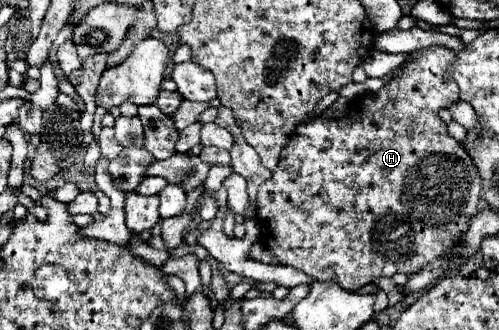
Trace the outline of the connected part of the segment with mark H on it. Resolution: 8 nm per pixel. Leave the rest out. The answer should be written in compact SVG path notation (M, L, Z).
M430 46L418 54L410 64L398 70L398 74L376 94L366 94L360 98L360 108L353 105L349 114L337 118L341 120L328 120L328 118L314 118L304 124L298 124L296 134L288 138L288 144L284 146L284 152L280 154L280 164L270 180L266 180L258 190L258 228L260 228L260 242L272 250L276 258L280 258L280 264L288 264L294 268L300 268L308 276L318 278L320 282L336 280L344 290L358 290L364 284L370 284L374 278L380 276L392 276L396 272L418 272L424 264L430 264L432 260L440 258L444 250L452 248L458 238L468 230L468 220L476 214L478 208L478 194L480 194L480 180L476 180L476 168L472 168L472 160L468 160L468 154L464 148L460 148L460 142L448 136L446 124L440 120L438 110L448 108L448 104L458 102L458 88L456 84L444 80L444 72L448 70L448 64L456 58L454 50L448 50L444 46Z

